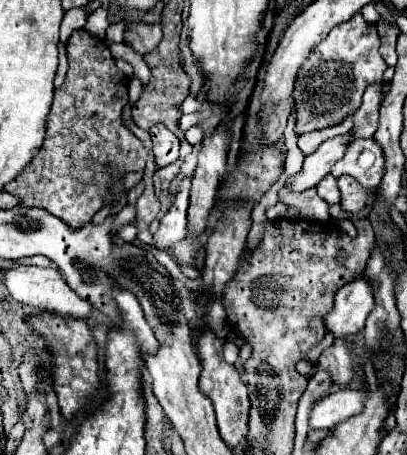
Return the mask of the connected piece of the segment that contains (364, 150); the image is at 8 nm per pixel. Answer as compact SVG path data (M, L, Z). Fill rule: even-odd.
M353 140L347 146L345 156L333 166L335 178L349 174L365 188L367 182L381 182L385 172L385 154L375 140Z

